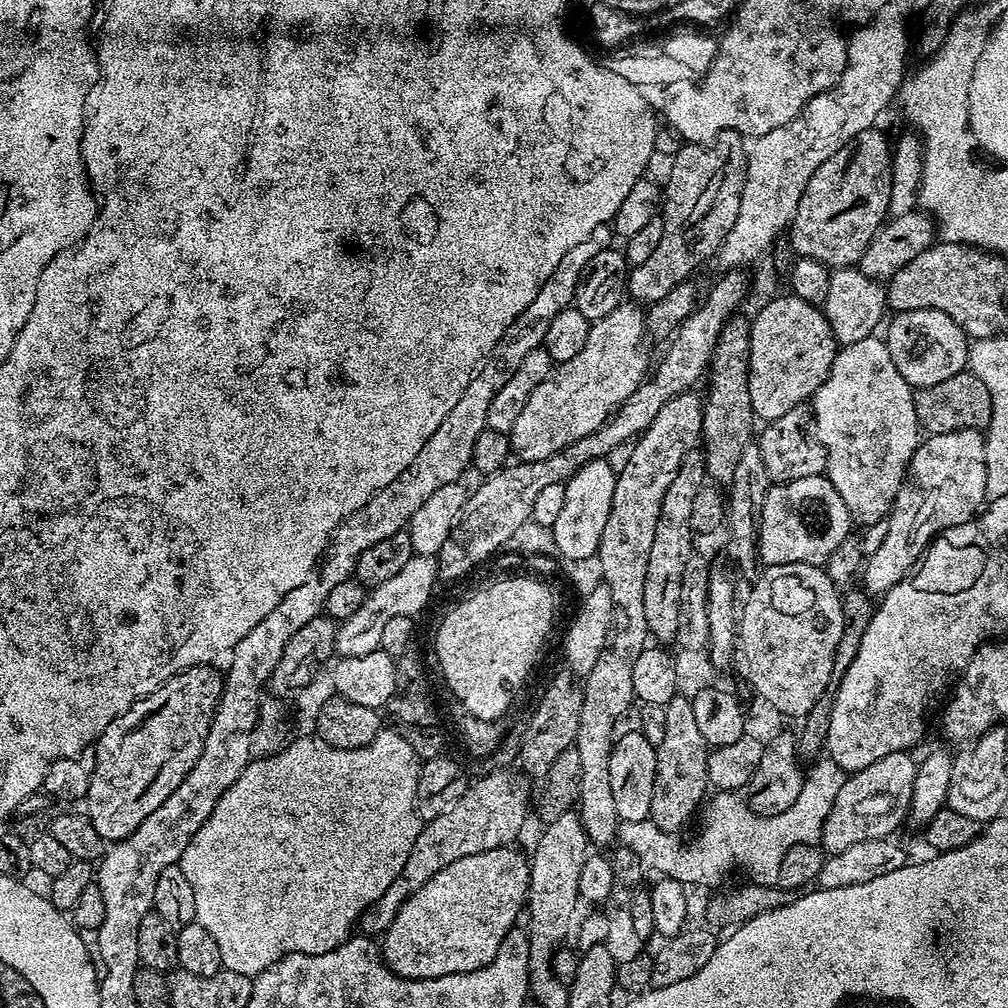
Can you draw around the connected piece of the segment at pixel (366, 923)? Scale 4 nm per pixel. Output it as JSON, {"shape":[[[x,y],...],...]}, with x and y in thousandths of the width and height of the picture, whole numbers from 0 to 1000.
{"shape":[[[508,762],[487,766],[465,777],[462,788],[458,788],[442,808],[435,808],[435,812],[418,820],[407,851],[403,851],[403,859],[399,859],[383,887],[363,899],[355,914],[356,924],[366,931],[380,930],[403,891],[423,879],[435,863],[442,863],[442,859],[446,859],[446,855],[454,855],[454,851],[466,851],[466,847],[478,847],[507,838],[508,832],[519,823],[520,813],[524,810],[524,778],[525,771]]]}

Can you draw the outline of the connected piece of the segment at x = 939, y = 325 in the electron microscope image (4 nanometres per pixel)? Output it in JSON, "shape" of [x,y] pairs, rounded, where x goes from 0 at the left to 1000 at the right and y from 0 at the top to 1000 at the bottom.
{"shape":[[[916,306],[902,310],[890,310],[880,318],[881,333],[879,340],[883,347],[883,355],[887,355],[887,363],[891,363],[891,371],[899,375],[906,386],[928,383],[938,375],[946,375],[946,371],[957,368],[960,363],[960,342],[962,334],[942,315],[942,312],[935,312],[935,308]]]}

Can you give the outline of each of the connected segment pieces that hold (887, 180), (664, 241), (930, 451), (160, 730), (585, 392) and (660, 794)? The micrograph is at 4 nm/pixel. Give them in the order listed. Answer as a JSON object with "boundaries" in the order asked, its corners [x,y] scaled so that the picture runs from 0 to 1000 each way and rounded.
{"boundaries":[[[[866,125],[855,129],[855,133],[847,133],[847,137],[843,137],[835,149],[827,149],[827,153],[808,169],[804,181],[800,181],[800,188],[796,188],[796,196],[780,230],[780,238],[782,234],[791,255],[815,260],[822,268],[852,263],[859,244],[863,244],[867,232],[878,221],[883,198],[886,148],[883,139],[881,141],[871,128]]],[[[718,128],[704,144],[680,142],[675,146],[663,171],[663,184],[657,187],[657,209],[653,214],[657,236],[653,236],[649,252],[641,260],[630,263],[621,279],[622,293],[639,304],[661,296],[669,284],[684,279],[690,266],[701,258],[703,261],[720,232],[724,232],[728,216],[732,216],[742,162],[742,145],[737,135]]],[[[973,426],[946,427],[942,431],[922,432],[914,436],[901,460],[897,480],[891,486],[885,506],[879,513],[879,535],[857,557],[856,586],[862,589],[881,587],[908,564],[922,540],[934,528],[963,516],[977,496],[978,442]]],[[[197,659],[173,669],[105,720],[93,739],[93,772],[89,772],[85,791],[87,813],[104,835],[124,833],[133,827],[192,764],[221,688],[219,664],[217,667],[210,659]]],[[[616,300],[612,306],[605,308],[605,312],[601,312],[601,315],[584,320],[577,347],[573,347],[565,359],[552,361],[548,370],[530,387],[530,391],[526,391],[526,399],[518,403],[518,411],[514,411],[506,430],[506,444],[513,457],[546,454],[546,450],[558,448],[562,442],[589,431],[625,395],[625,391],[629,391],[645,367],[643,345],[639,342],[639,311],[640,307],[634,301]]],[[[672,688],[667,695],[659,699],[661,704],[661,728],[657,736],[651,739],[651,767],[649,768],[649,792],[645,792],[645,812],[659,825],[674,826],[674,821],[691,806],[699,797],[698,785],[703,785],[702,747],[704,745],[700,732],[692,724],[688,713],[688,700],[682,689]]]]}

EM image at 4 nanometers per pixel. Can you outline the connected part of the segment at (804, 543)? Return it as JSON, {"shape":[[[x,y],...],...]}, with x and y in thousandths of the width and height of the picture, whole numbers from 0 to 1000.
{"shape":[[[820,471],[770,478],[757,489],[752,504],[752,552],[763,560],[813,560],[843,530],[839,498]]]}

